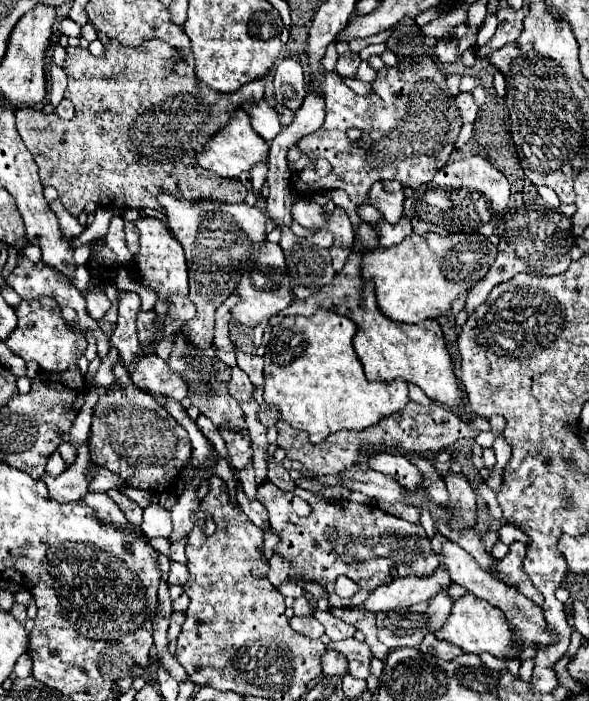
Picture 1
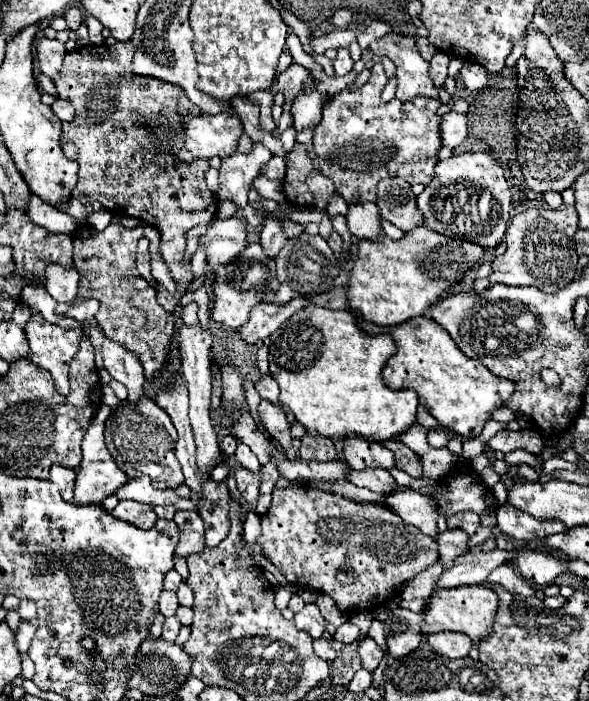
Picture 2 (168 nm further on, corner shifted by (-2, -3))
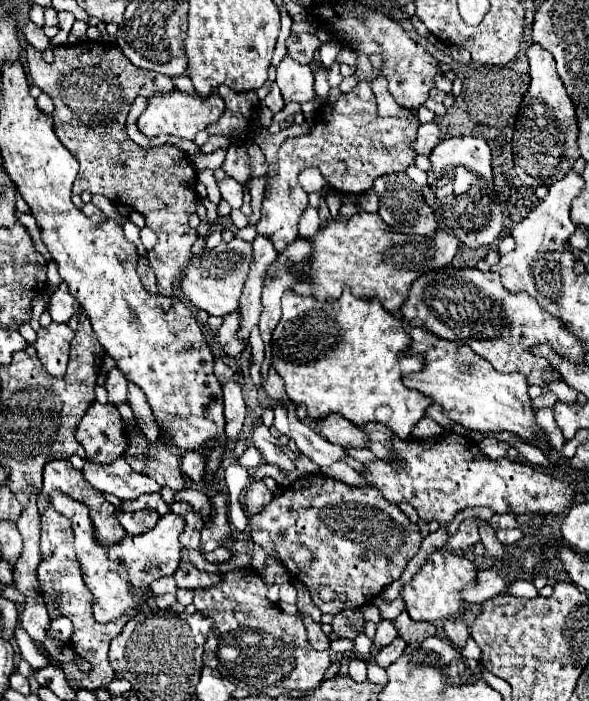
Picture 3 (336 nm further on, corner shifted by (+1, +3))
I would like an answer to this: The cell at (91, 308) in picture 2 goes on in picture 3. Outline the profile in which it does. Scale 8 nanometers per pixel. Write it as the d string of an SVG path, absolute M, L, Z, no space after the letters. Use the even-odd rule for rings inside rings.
M61 282L49 300L51 320L53 322L69 322L69 318L77 312L79 312L77 300L69 294L69 288L65 288L65 282Z

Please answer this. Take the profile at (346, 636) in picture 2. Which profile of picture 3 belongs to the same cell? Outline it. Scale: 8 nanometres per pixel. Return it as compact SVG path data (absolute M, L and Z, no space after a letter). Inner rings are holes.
M343 608L341 612L337 612L333 616L333 632L339 638L349 638L355 640L355 636L365 632L365 618L363 618L363 610L361 608Z

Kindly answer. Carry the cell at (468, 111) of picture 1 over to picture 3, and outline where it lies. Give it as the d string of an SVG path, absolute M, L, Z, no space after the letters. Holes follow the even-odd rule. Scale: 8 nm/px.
M435 122L421 124L417 130L417 138L413 140L413 150L417 154L431 154L431 150L437 146L441 138L443 138L443 132Z

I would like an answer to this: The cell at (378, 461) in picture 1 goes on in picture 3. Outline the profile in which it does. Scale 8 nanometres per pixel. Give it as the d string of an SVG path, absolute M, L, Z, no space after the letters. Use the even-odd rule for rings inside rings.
M325 416L325 420L317 420L321 426L321 436L325 436L331 444L363 448L365 432L361 432L355 424L349 424L345 416Z

